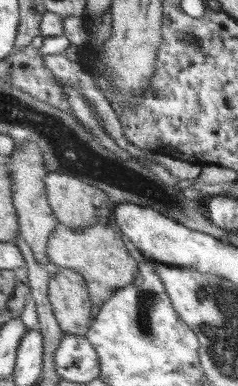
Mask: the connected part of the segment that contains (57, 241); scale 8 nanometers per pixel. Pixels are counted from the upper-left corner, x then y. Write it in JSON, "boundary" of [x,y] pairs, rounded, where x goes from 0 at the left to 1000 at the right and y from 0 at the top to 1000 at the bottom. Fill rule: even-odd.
{"boundary":[[[248,578],[206,617],[197,671],[235,689],[336,707],[370,736],[387,785],[424,795],[508,746],[538,744],[584,699],[584,681],[534,653],[513,611],[513,598],[479,578],[403,578],[345,593],[290,593]]]}

